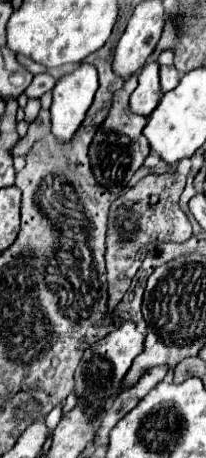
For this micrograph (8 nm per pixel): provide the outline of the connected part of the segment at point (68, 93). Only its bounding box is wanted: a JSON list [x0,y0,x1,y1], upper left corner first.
[50,64,98,144]

